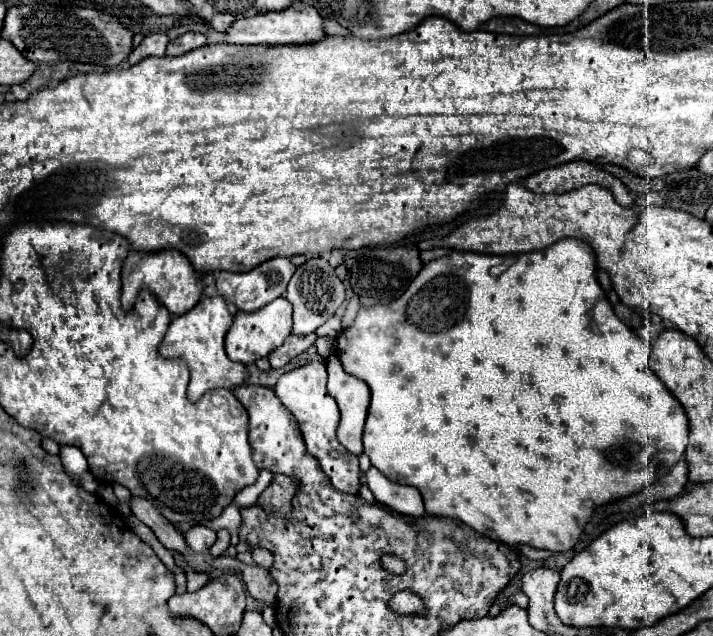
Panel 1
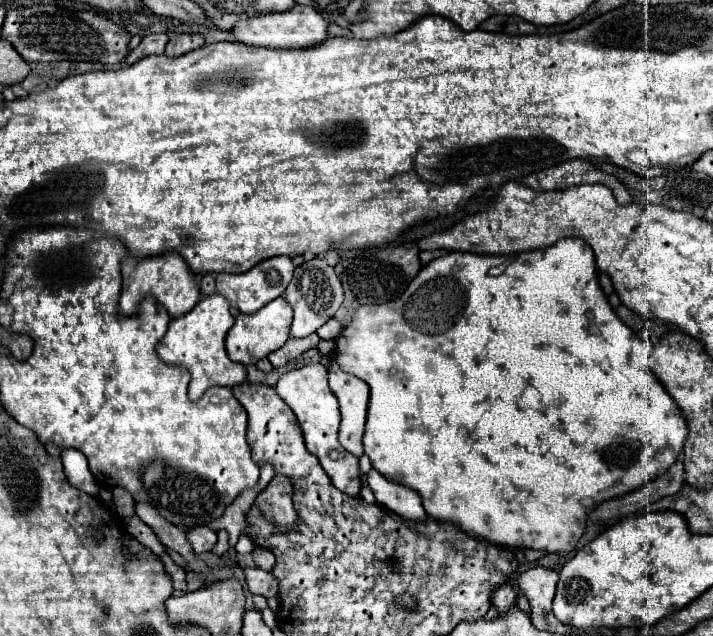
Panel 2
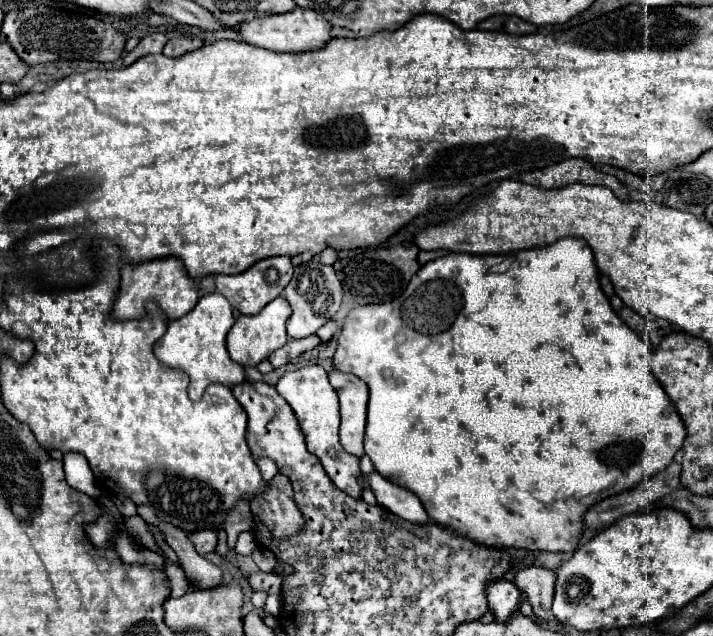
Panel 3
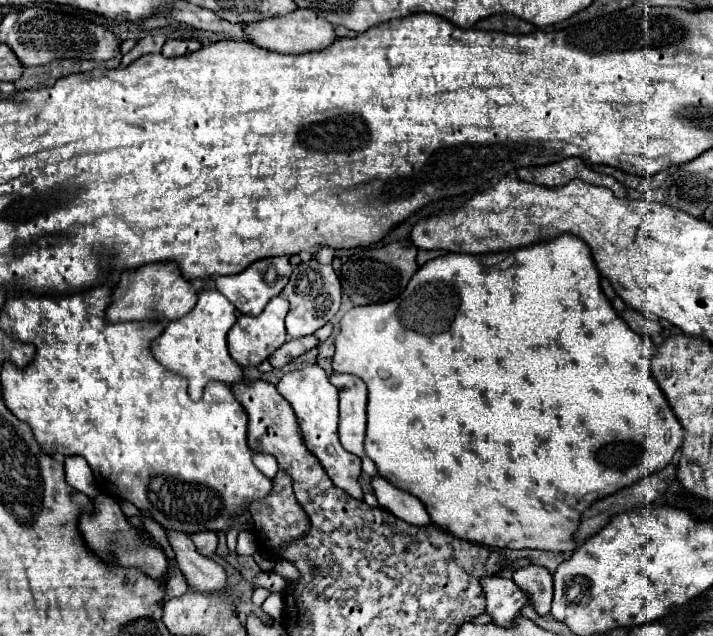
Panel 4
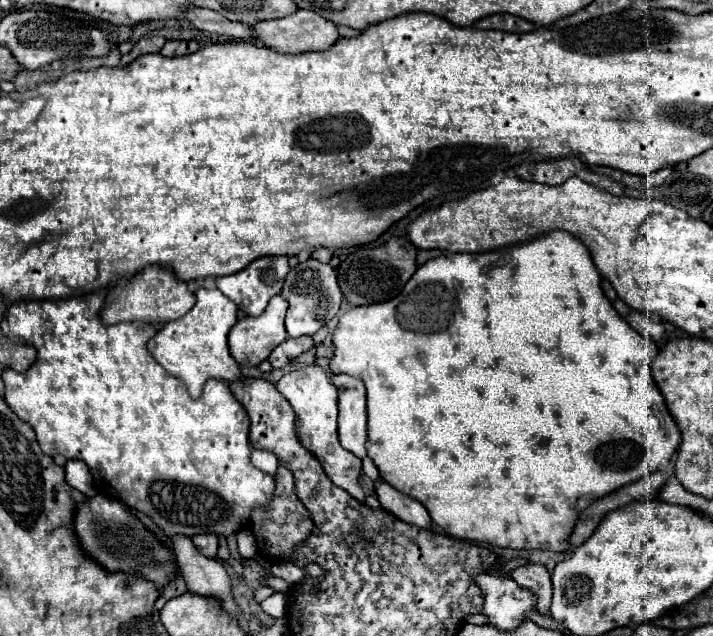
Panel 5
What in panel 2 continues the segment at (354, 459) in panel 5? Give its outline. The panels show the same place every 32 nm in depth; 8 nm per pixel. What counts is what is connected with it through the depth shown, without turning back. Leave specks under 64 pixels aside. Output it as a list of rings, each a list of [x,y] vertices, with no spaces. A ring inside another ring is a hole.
[[[320,362],[302,366],[298,370],[290,370],[282,374],[282,378],[276,384],[278,396],[286,402],[286,406],[296,414],[300,430],[304,434],[304,442],[310,454],[314,454],[324,472],[330,476],[332,484],[350,496],[358,496],[361,490],[360,468],[358,468],[358,458],[346,452],[340,442],[338,442],[338,424],[340,424],[340,410],[338,410],[338,400],[332,396],[328,388],[328,376],[326,368]]]

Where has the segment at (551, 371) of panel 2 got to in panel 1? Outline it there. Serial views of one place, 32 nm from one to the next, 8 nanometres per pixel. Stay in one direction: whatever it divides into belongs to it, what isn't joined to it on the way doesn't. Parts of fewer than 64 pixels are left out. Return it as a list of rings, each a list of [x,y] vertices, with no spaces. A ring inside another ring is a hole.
[[[568,238],[568,240],[560,240],[552,246],[548,246],[546,250],[540,250],[540,252],[528,252],[528,254],[516,254],[512,264],[508,264],[508,268],[502,272],[502,274],[492,274],[490,270],[498,264],[506,264],[506,256],[488,256],[488,254],[476,254],[476,252],[462,252],[462,250],[452,250],[448,256],[442,256],[438,260],[432,260],[430,264],[426,264],[420,274],[412,280],[412,284],[408,286],[408,290],[394,302],[390,304],[376,304],[376,306],[370,306],[370,308],[360,308],[354,324],[350,328],[346,328],[340,336],[338,336],[338,358],[344,366],[344,370],[360,380],[364,380],[368,386],[370,386],[370,392],[372,392],[372,400],[370,400],[370,408],[368,408],[368,418],[366,418],[366,428],[364,428],[364,454],[368,454],[372,466],[376,466],[384,476],[388,476],[390,480],[398,482],[398,484],[408,484],[408,486],[414,486],[420,490],[422,498],[424,498],[424,506],[426,506],[426,512],[428,514],[436,514],[436,516],[448,516],[448,518],[456,518],[456,520],[462,520],[466,526],[472,526],[476,532],[492,538],[492,540],[500,540],[500,542],[506,542],[510,546],[516,546],[516,544],[528,544],[532,548],[544,548],[544,550],[550,550],[550,552],[568,552],[576,546],[576,542],[580,540],[582,532],[584,532],[584,526],[586,522],[590,520],[592,512],[606,504],[606,502],[612,502],[612,500],[618,500],[618,498],[626,498],[630,496],[632,492],[640,492],[642,488],[646,488],[648,484],[660,480],[662,476],[666,476],[670,472],[670,468],[684,456],[684,450],[688,446],[688,418],[686,418],[686,412],[684,408],[678,404],[678,400],[672,396],[672,392],[656,378],[656,374],[650,370],[648,366],[648,360],[650,360],[650,344],[646,340],[642,340],[636,332],[632,332],[612,310],[604,290],[600,288],[598,284],[598,278],[596,278],[596,256],[594,256],[594,250],[584,244],[582,240],[576,240],[576,238]]]

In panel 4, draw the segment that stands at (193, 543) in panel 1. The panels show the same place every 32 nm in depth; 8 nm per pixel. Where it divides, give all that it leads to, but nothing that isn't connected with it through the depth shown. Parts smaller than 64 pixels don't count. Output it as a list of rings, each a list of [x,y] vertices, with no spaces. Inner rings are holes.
[[[198,532],[198,534],[192,534],[190,538],[192,538],[192,542],[196,544],[196,548],[202,556],[216,552],[216,544],[218,544],[216,532]]]

